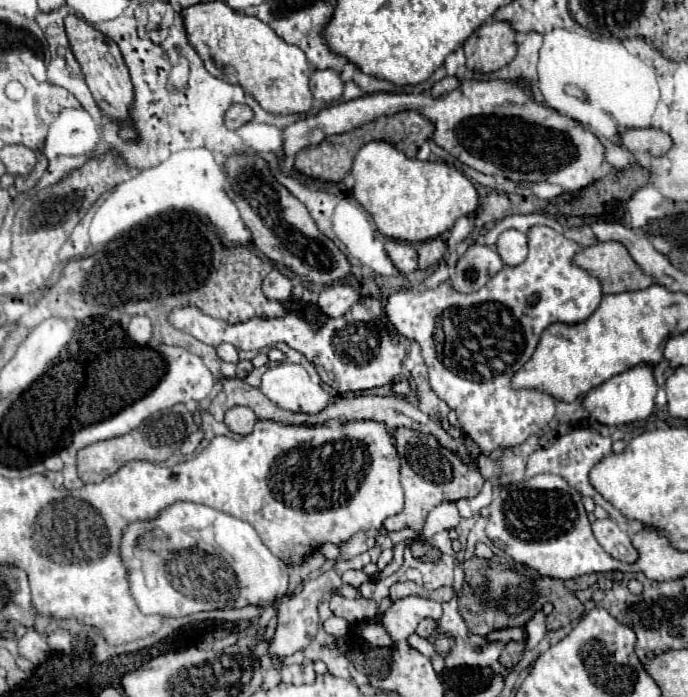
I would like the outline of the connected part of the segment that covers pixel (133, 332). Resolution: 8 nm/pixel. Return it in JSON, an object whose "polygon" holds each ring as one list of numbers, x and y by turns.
{"polygon":[[134,316,128,324,128,334,132,336,132,340,136,340,140,346,148,344,150,334,152,334,152,324,146,316]]}

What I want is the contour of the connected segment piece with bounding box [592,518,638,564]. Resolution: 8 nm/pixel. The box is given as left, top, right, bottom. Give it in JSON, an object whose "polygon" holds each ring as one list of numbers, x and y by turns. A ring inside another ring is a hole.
{"polygon":[[604,518,604,520,596,520,592,524,592,530,594,530,594,536,598,540,598,544,616,560,620,562,636,562,638,560,638,550,632,546,632,540,626,532,622,532,618,528,618,524,610,518]]}

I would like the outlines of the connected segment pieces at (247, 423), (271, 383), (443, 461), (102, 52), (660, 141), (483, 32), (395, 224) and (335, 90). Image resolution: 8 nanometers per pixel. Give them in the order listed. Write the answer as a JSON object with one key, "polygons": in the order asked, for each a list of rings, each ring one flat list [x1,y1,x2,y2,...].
{"polygons":[[[236,406,236,408,230,408,224,416,224,424,234,432,234,434,250,434,254,424,256,424,256,414,250,410,250,408,244,408,244,406]],[[288,362,268,368,262,374,260,390,276,406,290,412,318,414,330,402,330,394,320,384,312,382,302,366]],[[394,428,392,436,400,456,400,484,406,496,406,504,402,512,384,520,384,528,388,532,402,528,412,528,420,532,432,508,436,508,446,500,456,502,460,498,474,498,482,490,484,480,480,472,464,464,452,450,442,448,432,434,422,434,412,428]],[[70,14,66,18,66,34,72,46,72,52,82,68,82,74,86,78,86,84,96,100,96,104,100,106,100,110,110,118,120,122,120,138,124,140,136,140,138,132,132,126,132,118,130,118,130,106,134,100,134,88,130,82,130,74,128,68,122,60,120,48,116,46,116,42,112,38,108,38,106,34,98,32,94,26,90,26,86,20]],[[628,128,618,134,620,146,632,154,648,152,650,156,662,156,670,150,672,138,656,128]],[[488,20,466,42,466,68,478,74,490,74,512,62,516,56,514,30,510,24]],[[370,142,370,144,362,146,358,156,354,158,352,176,356,180,354,190,352,190,356,202,362,204,364,210,372,216,378,232,388,238,394,238,394,240,424,242,424,240,438,238,446,230,450,230,458,218,470,216,478,208,476,188,462,172,458,172,456,168,452,168,448,164,420,162,416,158,410,160,400,150,390,146,388,142]],[[314,70,310,78,310,90,318,102,334,102,342,96,344,84,336,72]]]}

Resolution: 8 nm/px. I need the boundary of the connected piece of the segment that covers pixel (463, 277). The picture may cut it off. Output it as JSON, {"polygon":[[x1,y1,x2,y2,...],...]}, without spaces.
{"polygon":[[472,244,466,254,456,262,452,286,458,292,476,292,480,290,496,272,502,268,498,252,490,246]]}

